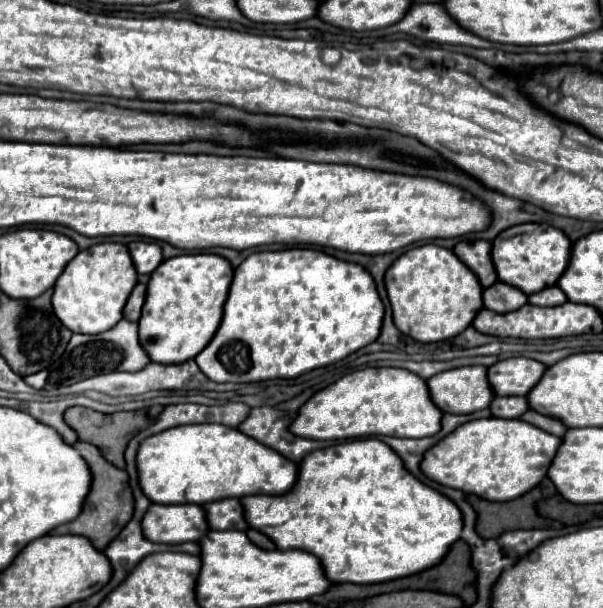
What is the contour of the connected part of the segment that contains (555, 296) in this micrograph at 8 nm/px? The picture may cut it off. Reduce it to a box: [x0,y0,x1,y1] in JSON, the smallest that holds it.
[528,285,568,307]

